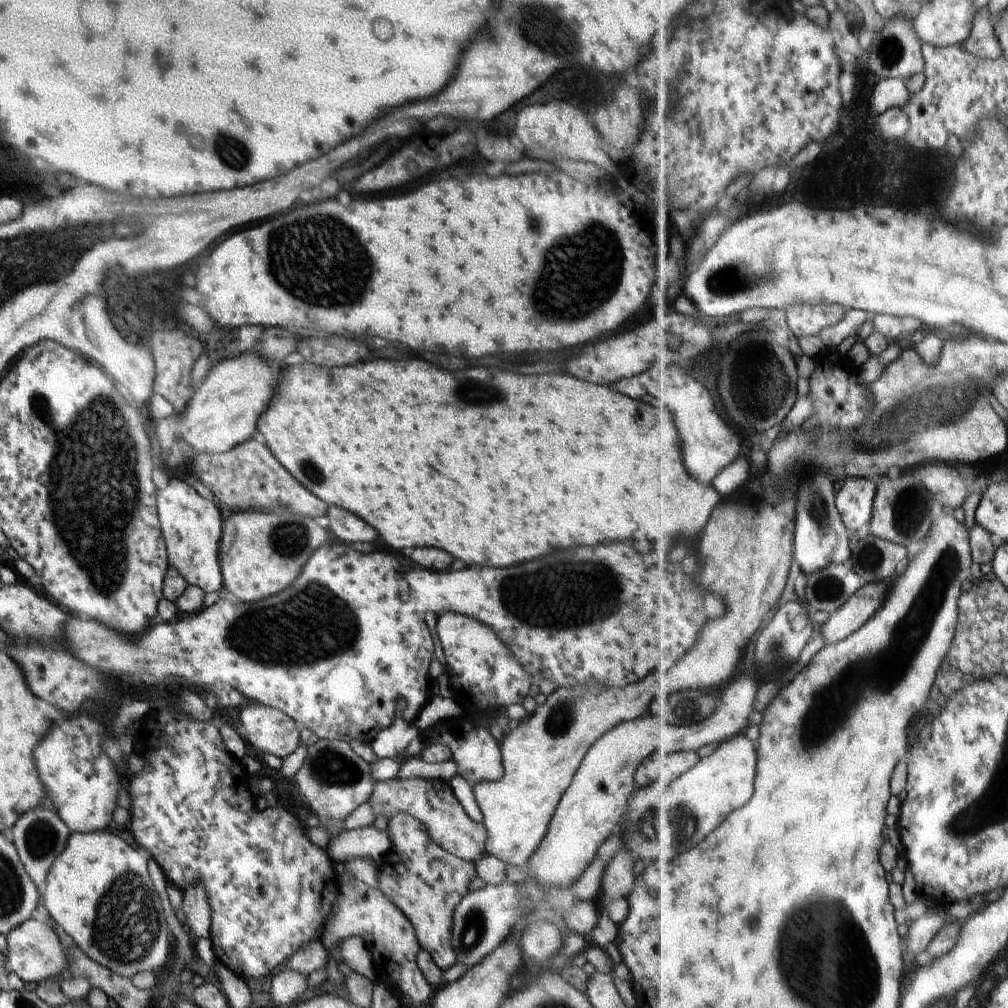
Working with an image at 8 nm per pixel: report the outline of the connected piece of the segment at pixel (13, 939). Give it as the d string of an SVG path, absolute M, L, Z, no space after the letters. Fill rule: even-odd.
M30 918L10 931L7 936L7 945L6 968L16 973L24 982L46 981L53 976L60 976L64 968L69 968L67 950L55 935L53 928L36 919Z

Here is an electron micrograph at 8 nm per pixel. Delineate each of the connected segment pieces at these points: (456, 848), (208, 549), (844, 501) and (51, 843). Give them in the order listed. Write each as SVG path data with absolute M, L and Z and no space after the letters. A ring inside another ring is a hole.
M420 777L407 781L377 782L373 786L372 796L369 798L375 818L377 816L389 816L396 813L406 813L422 822L427 833L434 842L437 842L444 850L461 859L476 863L487 855L487 828L482 823L476 822L462 809L462 806L452 793L449 783L428 780Z
M176 478L170 479L164 489L157 490L156 506L169 564L188 585L199 586L205 593L223 592L219 546L224 516L220 514L220 506L204 499L194 487Z
M850 477L839 486L837 505L850 530L862 530L873 524L878 485L862 477Z
M32 809L21 814L18 817L18 822L15 822L8 833L9 839L17 848L20 860L32 882L36 885L40 896L46 886L46 875L49 873L54 859L64 850L67 838L71 833L66 823L55 812L47 809Z

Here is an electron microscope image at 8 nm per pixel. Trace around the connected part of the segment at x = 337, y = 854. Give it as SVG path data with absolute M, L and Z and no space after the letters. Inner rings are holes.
M374 825L356 830L346 829L339 834L338 843L328 844L333 861L368 858L377 864L383 860L390 847L388 834Z

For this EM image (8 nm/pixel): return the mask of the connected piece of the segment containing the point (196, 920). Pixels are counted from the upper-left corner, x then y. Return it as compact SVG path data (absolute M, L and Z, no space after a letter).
M200 885L188 886L183 891L182 912L186 917L188 930L198 938L209 938L211 908L205 888Z

